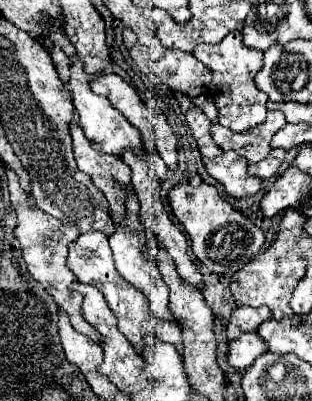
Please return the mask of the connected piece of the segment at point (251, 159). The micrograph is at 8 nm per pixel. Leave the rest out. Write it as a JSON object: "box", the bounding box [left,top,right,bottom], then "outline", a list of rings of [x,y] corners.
{"box":[212,111,286,163],"outline":[[[268,111],[268,117],[264,123],[260,123],[258,127],[252,127],[244,133],[224,129],[222,125],[216,123],[216,125],[212,125],[212,139],[224,151],[236,151],[248,163],[258,163],[264,157],[268,157],[268,153],[272,151],[270,141],[272,141],[274,133],[278,129],[282,129],[284,125],[286,125],[284,113]]]}

